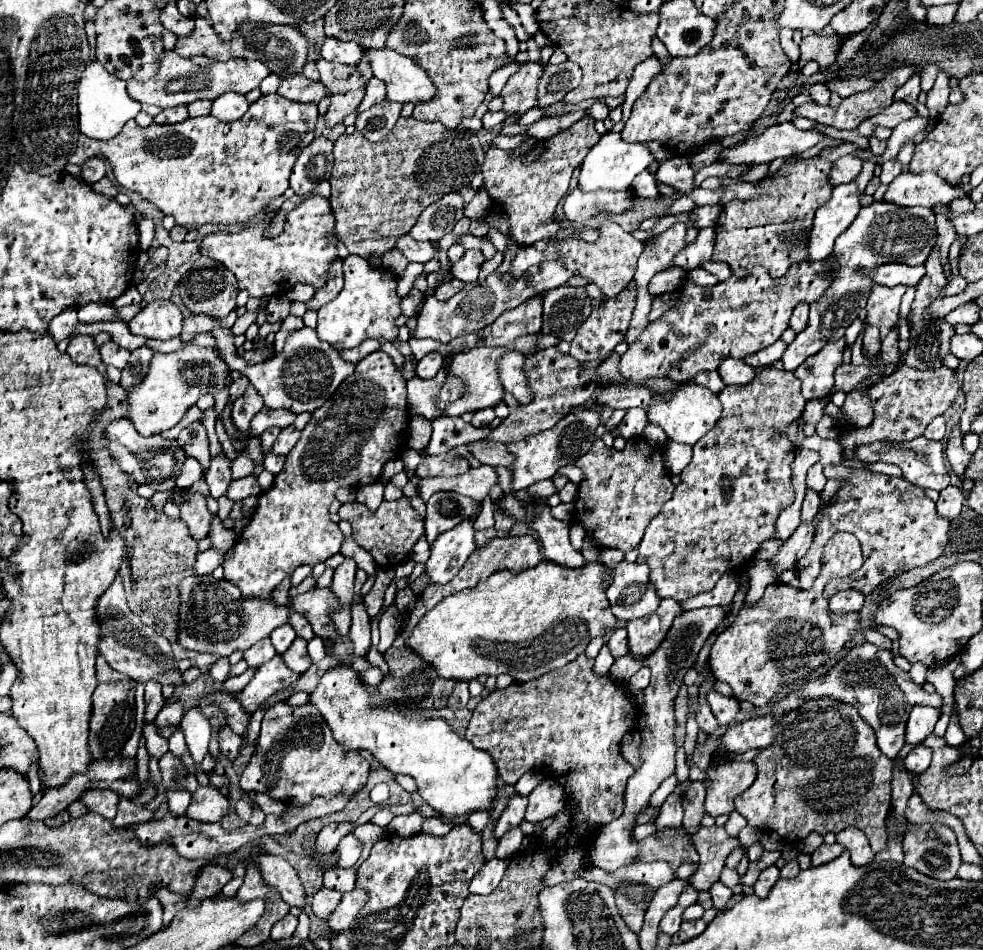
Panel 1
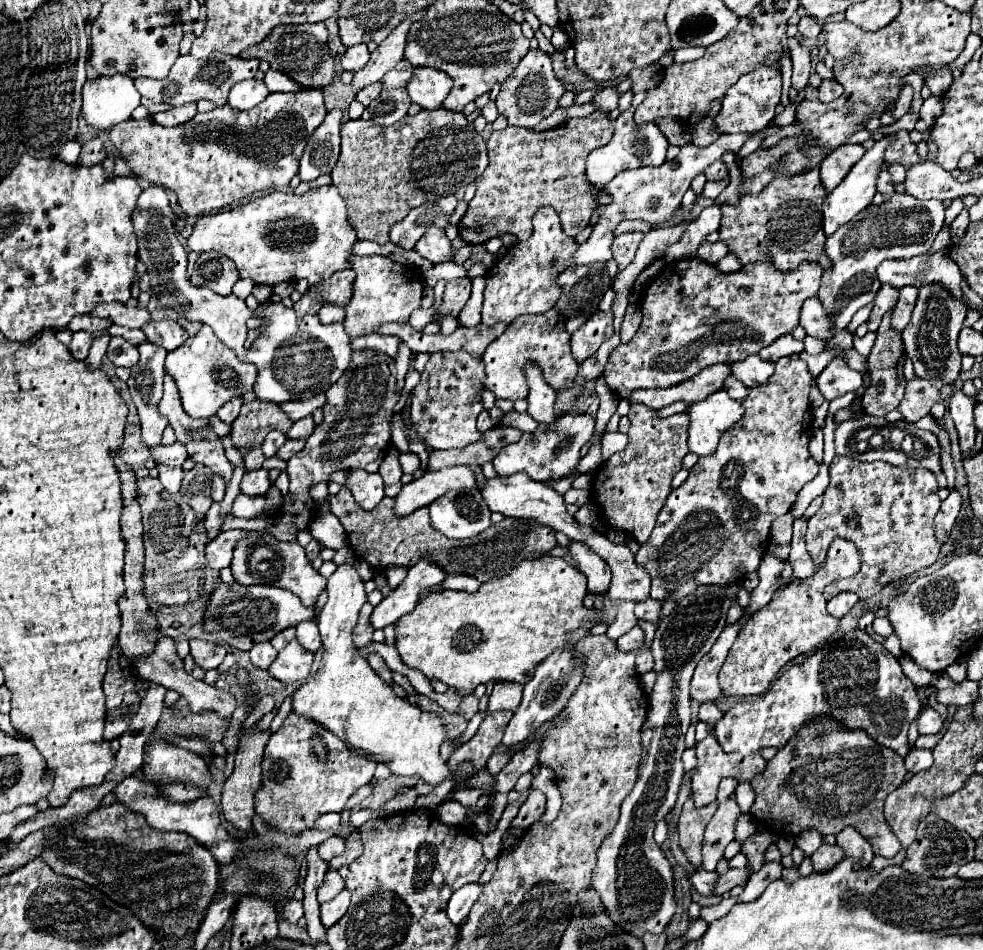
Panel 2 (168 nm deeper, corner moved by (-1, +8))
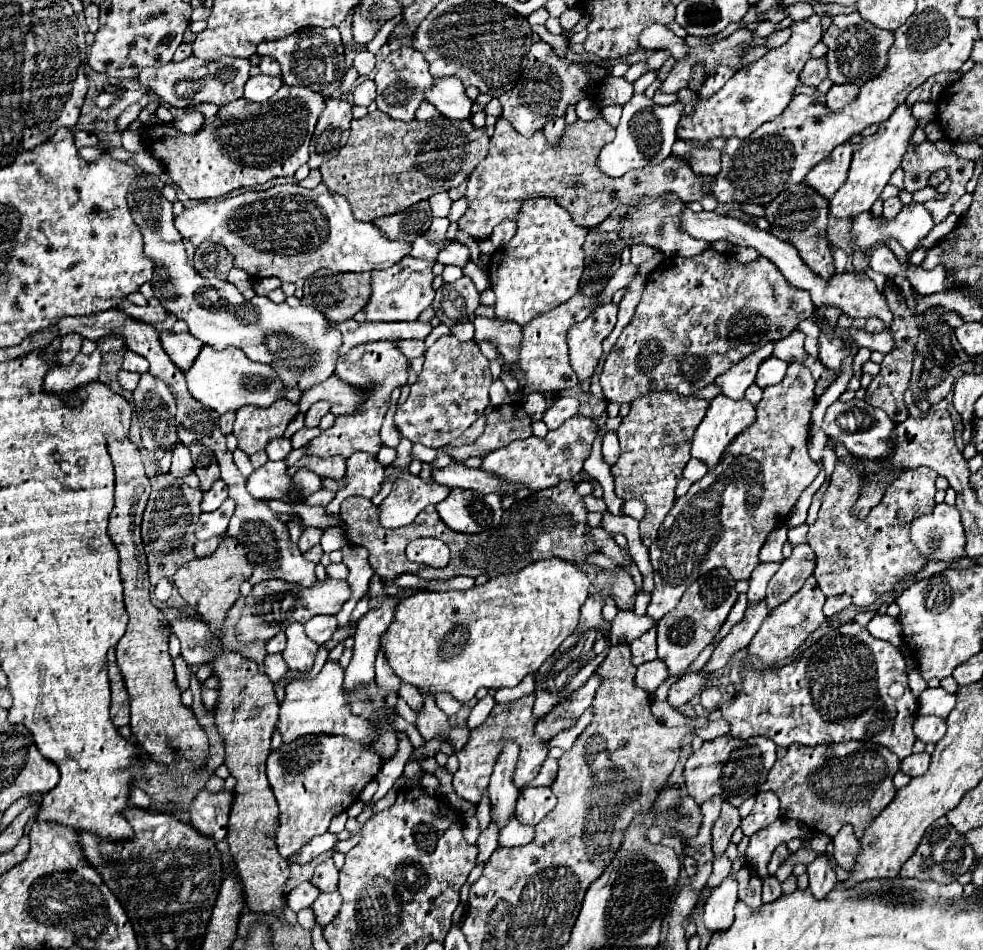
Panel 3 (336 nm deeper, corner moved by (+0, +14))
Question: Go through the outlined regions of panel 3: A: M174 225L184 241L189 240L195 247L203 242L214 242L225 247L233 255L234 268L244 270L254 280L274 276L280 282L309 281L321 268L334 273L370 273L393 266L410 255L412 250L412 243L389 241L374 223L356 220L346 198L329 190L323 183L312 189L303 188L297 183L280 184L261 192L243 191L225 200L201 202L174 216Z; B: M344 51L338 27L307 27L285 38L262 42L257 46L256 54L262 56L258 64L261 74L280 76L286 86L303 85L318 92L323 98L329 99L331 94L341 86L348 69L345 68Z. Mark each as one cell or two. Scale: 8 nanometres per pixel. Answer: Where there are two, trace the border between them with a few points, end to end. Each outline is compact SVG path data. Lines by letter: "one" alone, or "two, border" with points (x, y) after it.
A: one
B: two, border (262, 56), (268, 55), (275, 60), (280, 69), (280, 75)

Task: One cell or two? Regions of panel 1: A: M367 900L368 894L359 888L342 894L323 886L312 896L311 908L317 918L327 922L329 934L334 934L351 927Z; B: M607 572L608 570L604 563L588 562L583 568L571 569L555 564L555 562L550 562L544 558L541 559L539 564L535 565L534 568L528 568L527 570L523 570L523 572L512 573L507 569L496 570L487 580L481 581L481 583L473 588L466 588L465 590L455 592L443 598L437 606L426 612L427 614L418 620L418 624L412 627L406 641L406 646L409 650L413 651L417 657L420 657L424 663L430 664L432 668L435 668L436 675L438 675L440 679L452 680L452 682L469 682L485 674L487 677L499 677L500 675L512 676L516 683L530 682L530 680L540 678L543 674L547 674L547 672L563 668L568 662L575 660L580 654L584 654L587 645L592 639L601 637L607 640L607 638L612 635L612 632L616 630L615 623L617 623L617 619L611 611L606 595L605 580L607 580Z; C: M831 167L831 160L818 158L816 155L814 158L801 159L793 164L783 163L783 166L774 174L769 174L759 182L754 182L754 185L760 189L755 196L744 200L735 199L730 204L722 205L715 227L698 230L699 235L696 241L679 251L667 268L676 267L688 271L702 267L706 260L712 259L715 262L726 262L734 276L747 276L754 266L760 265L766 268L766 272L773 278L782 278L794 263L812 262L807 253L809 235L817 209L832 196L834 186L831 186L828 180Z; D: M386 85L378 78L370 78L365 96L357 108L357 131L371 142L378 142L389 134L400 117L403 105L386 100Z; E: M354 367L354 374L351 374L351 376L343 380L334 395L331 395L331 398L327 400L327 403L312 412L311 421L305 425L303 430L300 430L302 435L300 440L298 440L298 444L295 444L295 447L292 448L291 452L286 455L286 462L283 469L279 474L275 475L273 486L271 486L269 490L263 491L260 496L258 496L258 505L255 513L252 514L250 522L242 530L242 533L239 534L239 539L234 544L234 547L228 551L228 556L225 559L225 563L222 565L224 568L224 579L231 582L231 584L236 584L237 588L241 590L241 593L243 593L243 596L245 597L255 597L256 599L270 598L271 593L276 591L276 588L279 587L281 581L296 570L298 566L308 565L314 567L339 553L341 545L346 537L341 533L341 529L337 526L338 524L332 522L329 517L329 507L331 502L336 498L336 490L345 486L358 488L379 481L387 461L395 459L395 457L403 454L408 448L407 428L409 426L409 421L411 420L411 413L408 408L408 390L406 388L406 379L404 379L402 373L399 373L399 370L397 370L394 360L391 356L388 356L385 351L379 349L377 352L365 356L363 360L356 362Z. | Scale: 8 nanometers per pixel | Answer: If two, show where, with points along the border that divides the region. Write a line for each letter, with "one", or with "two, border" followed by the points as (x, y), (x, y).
A: two, border (343, 894), (326, 918), (326, 921)
B: one
C: two, border (714, 227), (715, 239), (711, 253), (712, 258)
D: two, border (385, 99), (371, 105), (358, 112)
E: one

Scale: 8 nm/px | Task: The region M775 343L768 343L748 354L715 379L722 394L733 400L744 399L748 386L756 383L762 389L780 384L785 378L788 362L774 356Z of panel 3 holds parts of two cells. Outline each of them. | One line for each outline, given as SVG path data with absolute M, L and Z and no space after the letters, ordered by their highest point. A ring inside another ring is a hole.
M775 343L765 344L763 348L748 354L746 358L736 363L736 366L719 375L715 379L715 384L721 387L722 394L733 400L744 399L748 386L755 383L760 363L774 356L774 346Z
M775 356L766 358L760 363L759 371L757 371L755 383L762 389L772 385L780 384L785 378L788 362L779 360Z

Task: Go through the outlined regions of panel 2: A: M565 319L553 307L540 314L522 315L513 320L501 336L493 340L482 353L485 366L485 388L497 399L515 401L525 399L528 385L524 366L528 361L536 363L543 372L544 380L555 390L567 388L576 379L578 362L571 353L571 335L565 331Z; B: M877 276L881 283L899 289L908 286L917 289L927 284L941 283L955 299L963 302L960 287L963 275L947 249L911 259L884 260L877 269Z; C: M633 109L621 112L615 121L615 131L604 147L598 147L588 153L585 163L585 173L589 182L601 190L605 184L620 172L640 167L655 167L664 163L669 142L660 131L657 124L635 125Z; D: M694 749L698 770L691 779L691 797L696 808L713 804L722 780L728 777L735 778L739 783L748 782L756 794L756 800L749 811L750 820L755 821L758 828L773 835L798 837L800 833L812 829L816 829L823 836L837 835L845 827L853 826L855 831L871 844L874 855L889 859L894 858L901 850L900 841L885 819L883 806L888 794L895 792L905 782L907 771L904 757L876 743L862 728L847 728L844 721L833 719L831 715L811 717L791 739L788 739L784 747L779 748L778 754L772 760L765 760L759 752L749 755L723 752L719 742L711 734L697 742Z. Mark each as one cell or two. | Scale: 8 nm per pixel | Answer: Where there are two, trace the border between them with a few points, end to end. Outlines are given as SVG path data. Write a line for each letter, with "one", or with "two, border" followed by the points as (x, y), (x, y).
A: one
B: one
C: one
D: two, border (767, 760), (764, 768), (749, 783)

